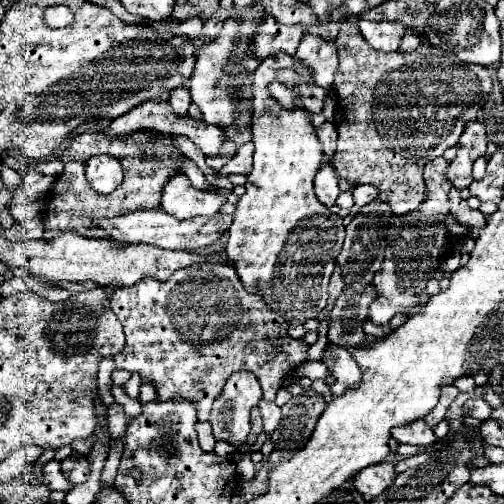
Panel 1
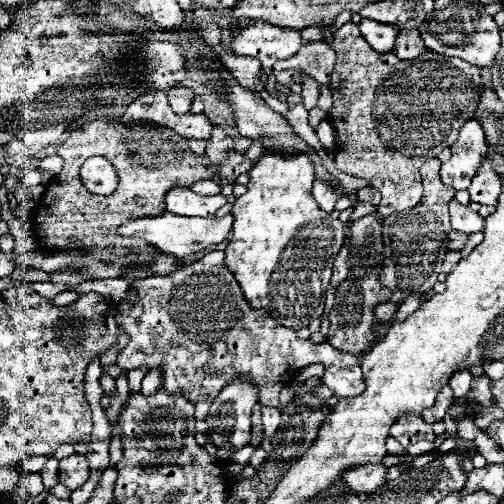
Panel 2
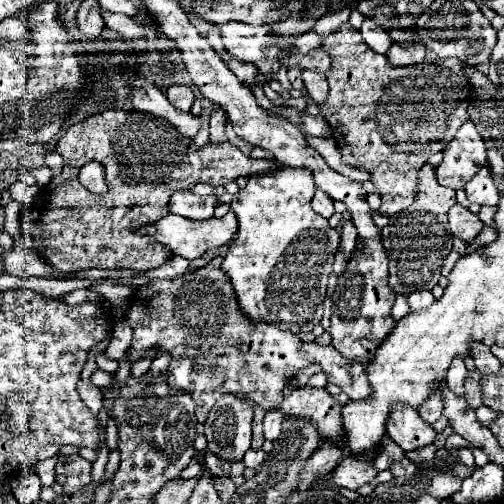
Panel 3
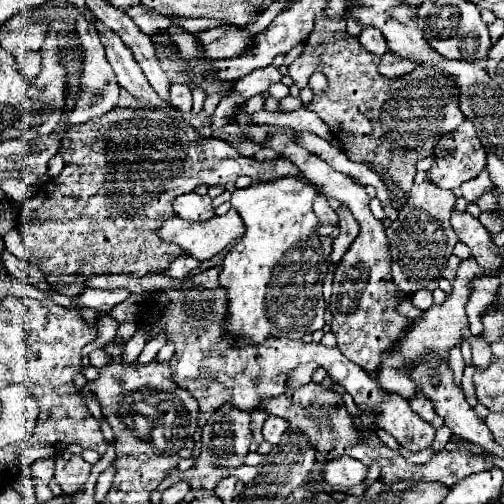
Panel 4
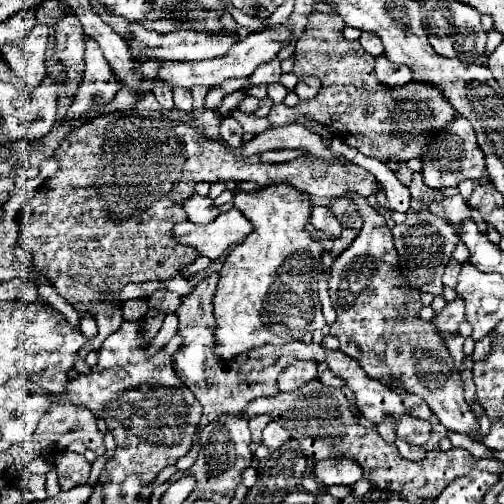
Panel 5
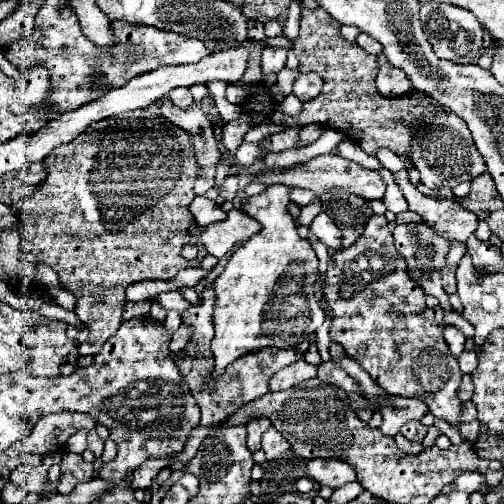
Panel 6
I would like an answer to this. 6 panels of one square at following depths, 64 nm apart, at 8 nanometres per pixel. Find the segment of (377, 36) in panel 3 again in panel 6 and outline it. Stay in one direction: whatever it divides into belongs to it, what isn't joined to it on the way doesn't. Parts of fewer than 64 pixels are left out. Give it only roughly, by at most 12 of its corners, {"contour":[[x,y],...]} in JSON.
{"contour":[[358,34],[356,44],[370,54],[382,52],[380,42],[372,36]]}

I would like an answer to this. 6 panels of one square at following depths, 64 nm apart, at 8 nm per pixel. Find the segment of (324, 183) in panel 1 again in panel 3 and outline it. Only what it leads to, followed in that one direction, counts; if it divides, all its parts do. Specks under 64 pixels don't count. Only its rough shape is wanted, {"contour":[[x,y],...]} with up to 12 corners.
{"contour":[[316,190],[312,208],[326,220],[334,214],[334,202]]}

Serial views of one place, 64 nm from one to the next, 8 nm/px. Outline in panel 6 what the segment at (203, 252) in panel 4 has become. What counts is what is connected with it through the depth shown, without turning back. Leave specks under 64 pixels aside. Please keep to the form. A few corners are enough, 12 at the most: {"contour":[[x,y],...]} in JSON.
{"contour":[[232,210],[206,228],[192,228],[208,254],[222,258],[260,232],[252,216]]}

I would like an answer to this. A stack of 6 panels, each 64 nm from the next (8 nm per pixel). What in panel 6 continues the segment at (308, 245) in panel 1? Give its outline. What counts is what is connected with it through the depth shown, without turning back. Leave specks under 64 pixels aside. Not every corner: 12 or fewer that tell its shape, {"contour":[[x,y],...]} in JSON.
{"contour":[[272,184],[214,280],[214,378],[322,326],[318,258]]}

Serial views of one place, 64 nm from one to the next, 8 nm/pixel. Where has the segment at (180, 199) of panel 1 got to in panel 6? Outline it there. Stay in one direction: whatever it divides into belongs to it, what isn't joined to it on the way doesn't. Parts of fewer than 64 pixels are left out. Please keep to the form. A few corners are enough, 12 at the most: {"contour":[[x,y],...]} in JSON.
{"contour":[[196,196],[190,212],[200,226],[224,220],[226,212],[206,196]]}

